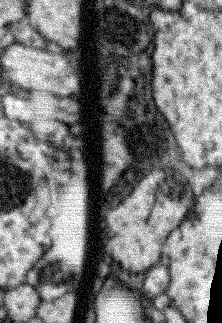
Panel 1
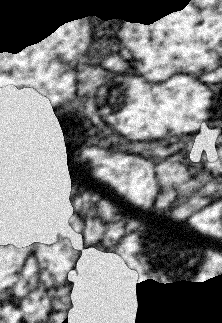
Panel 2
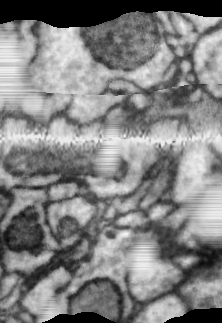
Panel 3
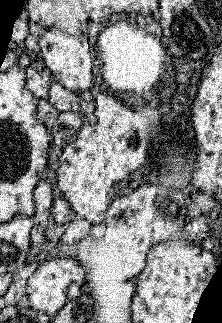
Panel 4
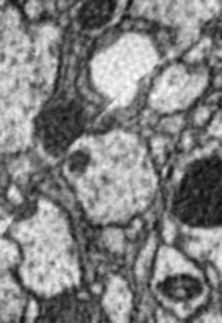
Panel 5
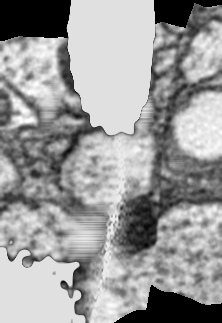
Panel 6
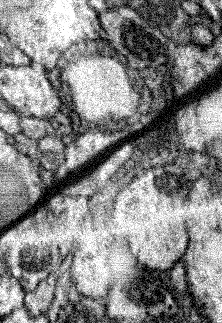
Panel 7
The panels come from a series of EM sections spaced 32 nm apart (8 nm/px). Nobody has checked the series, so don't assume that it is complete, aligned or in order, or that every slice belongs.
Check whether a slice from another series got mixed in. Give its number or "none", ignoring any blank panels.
3

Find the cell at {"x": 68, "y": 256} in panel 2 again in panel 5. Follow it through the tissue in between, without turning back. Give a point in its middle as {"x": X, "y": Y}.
{"x": 177, "y": 87}

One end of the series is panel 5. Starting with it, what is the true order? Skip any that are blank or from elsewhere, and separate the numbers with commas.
5, 2, 7, 4, 6, 1

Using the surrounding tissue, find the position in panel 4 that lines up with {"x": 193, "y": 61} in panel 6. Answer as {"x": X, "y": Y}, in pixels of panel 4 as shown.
{"x": 68, "y": 72}

